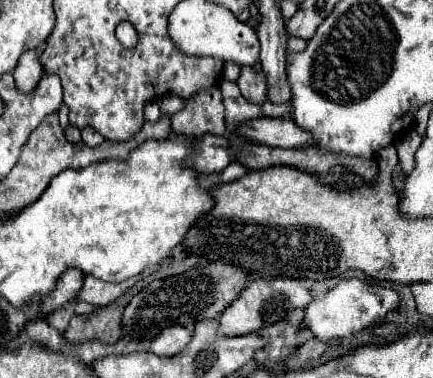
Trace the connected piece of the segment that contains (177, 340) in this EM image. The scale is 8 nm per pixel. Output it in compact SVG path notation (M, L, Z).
M174 325L174 327L168 327L164 329L150 345L150 351L156 353L156 355L162 355L162 357L174 357L176 353L180 353L188 341L192 339L192 333L186 329L186 327L180 327L180 325Z

